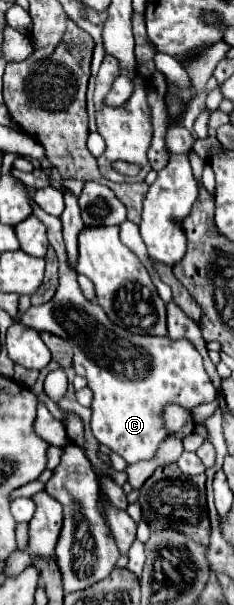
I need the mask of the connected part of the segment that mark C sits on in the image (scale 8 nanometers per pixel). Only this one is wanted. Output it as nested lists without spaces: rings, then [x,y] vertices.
[[[32,203],[34,215],[48,229],[48,241],[54,247],[60,263],[60,285],[52,301],[30,307],[20,323],[36,329],[48,331],[66,339],[74,351],[74,371],[86,377],[88,387],[94,395],[92,399],[92,419],[90,429],[100,445],[118,453],[126,463],[138,463],[154,459],[158,445],[168,437],[168,429],[162,419],[166,405],[176,403],[188,411],[196,405],[210,403],[216,397],[216,389],[210,383],[202,355],[186,339],[134,335],[126,329],[114,325],[104,309],[96,301],[88,301],[78,285],[76,269],[68,263],[66,247],[62,239],[62,223],[58,217],[44,213],[36,203]]]

